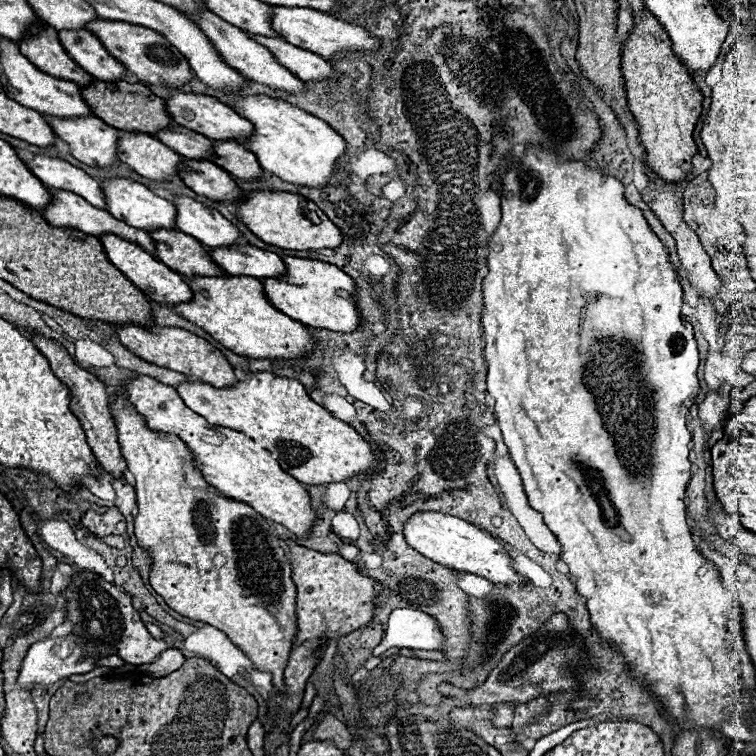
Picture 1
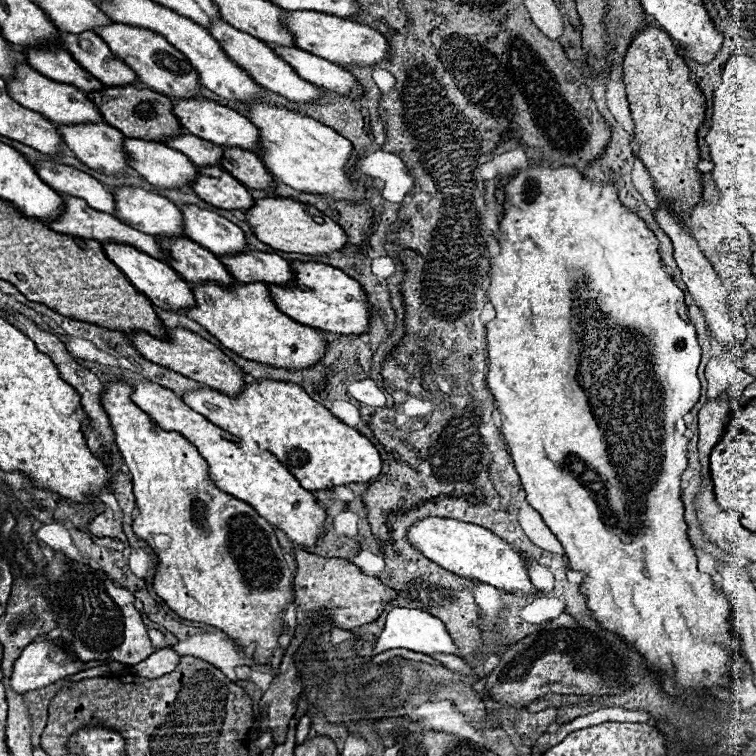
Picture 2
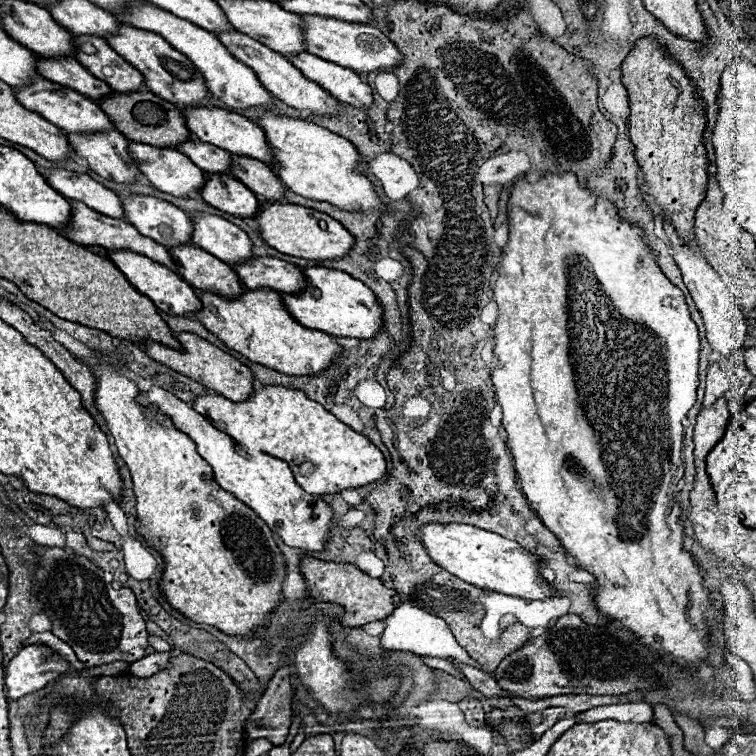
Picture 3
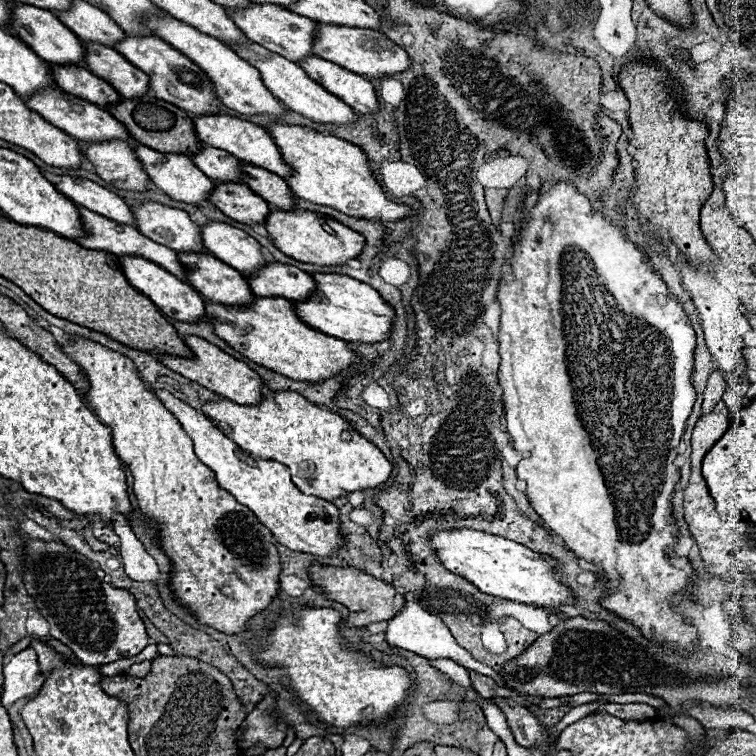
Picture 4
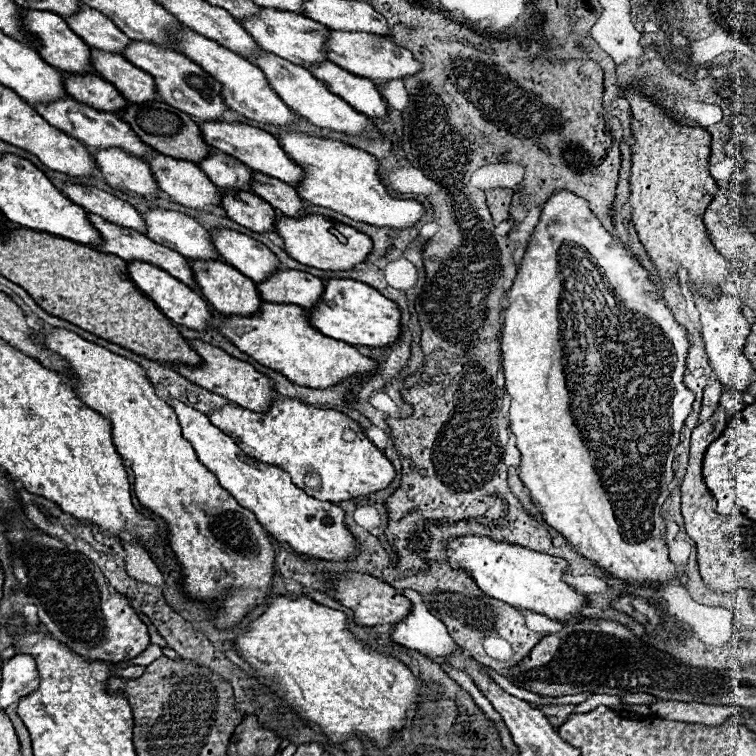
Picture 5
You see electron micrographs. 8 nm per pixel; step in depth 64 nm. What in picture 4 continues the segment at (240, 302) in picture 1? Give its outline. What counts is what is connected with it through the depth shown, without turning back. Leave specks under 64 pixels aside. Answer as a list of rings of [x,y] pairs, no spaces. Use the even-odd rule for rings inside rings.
[[[258,296],[248,308],[226,308],[222,304],[212,304],[206,298],[204,302],[206,318],[212,322],[214,332],[222,340],[226,340],[234,350],[254,360],[256,364],[272,368],[274,372],[280,372],[290,380],[320,384],[360,362],[358,354],[352,352],[346,342],[306,326],[296,314],[296,306],[290,300]]]

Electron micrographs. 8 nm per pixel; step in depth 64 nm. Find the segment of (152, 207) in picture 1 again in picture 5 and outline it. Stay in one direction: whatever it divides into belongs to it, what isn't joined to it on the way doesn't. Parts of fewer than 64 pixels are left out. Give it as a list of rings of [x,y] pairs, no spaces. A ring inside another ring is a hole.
[[[148,210],[142,214],[148,226],[148,238],[176,250],[190,260],[218,260],[220,254],[212,244],[212,236],[194,218],[172,210]]]

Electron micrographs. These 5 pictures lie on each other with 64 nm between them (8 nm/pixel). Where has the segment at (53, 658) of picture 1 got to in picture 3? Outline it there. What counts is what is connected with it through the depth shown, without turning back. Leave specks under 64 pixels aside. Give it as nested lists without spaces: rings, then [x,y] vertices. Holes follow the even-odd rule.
[[[26,646],[6,666],[8,700],[18,700],[26,694],[42,690],[48,682],[70,670],[72,666],[48,646]]]

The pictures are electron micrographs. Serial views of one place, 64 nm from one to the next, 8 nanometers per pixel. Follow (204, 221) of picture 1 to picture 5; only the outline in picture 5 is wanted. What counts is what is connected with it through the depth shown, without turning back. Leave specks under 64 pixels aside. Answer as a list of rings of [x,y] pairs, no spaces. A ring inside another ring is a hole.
[[[210,230],[222,260],[254,282],[262,282],[282,268],[280,260],[260,242],[236,230]]]

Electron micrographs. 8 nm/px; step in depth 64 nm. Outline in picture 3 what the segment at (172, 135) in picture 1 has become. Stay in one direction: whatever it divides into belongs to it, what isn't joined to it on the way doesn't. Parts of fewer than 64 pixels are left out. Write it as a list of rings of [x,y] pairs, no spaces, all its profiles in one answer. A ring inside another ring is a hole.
[[[192,138],[192,140],[176,146],[176,150],[186,154],[200,170],[204,170],[208,174],[230,174],[232,158],[222,148],[216,148],[212,144],[204,144],[204,142]]]

